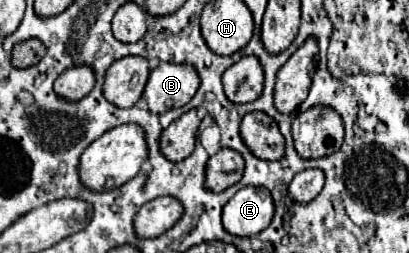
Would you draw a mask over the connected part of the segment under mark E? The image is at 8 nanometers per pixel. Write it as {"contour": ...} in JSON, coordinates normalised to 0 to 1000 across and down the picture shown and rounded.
{"contour":[[[643,739],[584,747],[545,826],[545,889],[565,929],[614,937],[658,897],[672,850],[663,763]]]}

